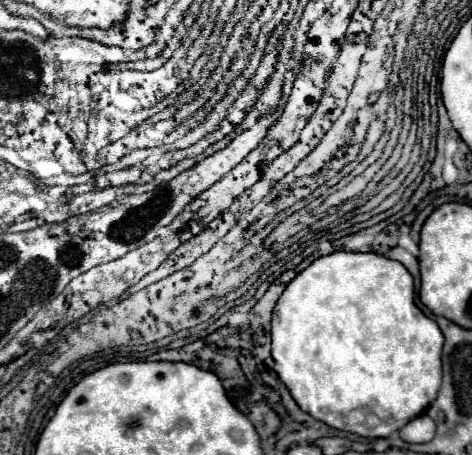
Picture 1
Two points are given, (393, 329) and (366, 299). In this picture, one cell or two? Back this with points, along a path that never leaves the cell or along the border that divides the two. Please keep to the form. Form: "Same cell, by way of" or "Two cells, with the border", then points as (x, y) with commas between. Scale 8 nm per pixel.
Same cell, by way of (381, 314)

